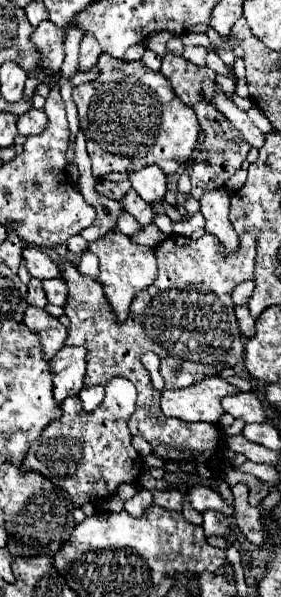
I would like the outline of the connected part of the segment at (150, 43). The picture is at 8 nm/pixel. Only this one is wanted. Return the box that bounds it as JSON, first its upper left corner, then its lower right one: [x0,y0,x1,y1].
[145,32,173,56]

